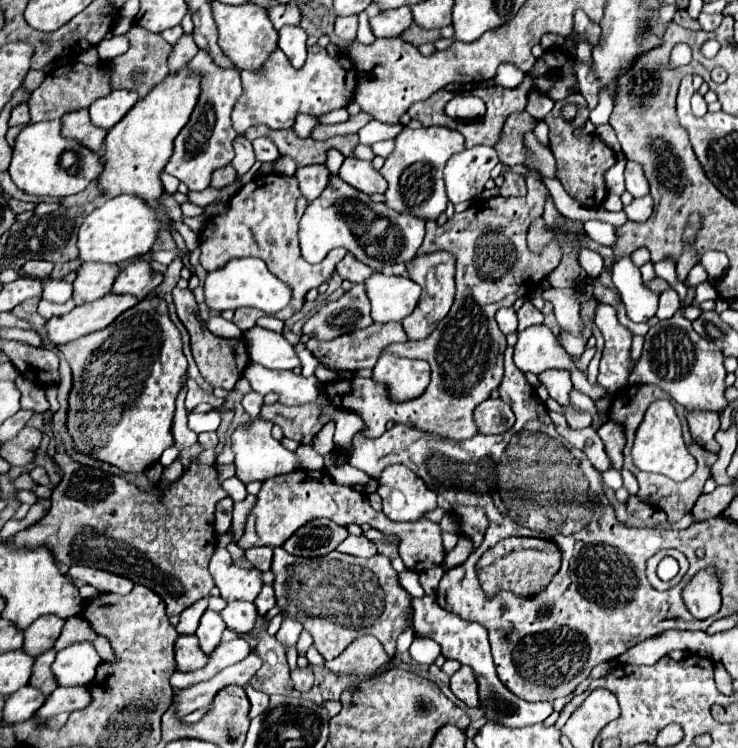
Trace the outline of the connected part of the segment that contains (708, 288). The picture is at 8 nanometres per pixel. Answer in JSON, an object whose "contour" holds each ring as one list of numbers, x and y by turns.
{"contour":[[704,281,702,285,698,285,698,287,696,287,696,297,694,297,694,303,696,303,696,305,700,305,702,301,706,301,706,299,716,299,716,297,718,297,716,289,714,289,708,281]]}

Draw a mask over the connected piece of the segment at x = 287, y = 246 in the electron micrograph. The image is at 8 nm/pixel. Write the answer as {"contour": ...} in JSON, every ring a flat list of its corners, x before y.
{"contour":[[278,173,256,175,250,183,246,183,232,199,230,207,224,215,210,217,200,231,200,263,206,271,216,271,222,267,222,261,238,259,238,257,260,257,268,269,282,281,286,281,294,291,294,301,286,309,282,309,276,317,286,321,294,313,298,313,304,305,304,297,310,289,318,289,326,283,336,271,338,261,346,255,346,249,332,249,326,259,318,265,310,265,300,255,298,247,298,221,304,215,308,201,298,191,296,177,286,177]]}

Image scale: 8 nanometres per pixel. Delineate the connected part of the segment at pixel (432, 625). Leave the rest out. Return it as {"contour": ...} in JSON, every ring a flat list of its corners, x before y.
{"contour":[[426,595,422,599,414,599,414,629,420,635,434,637,442,645,442,655,446,659,456,659,462,665,472,667,476,683,478,683,478,695,480,695,480,707,484,709,484,717,490,723,498,723,504,727,526,727,534,723,542,723,550,713,552,713,552,703,530,703,520,697,516,697,496,675,492,655,490,655,490,645,488,645,488,633,482,625,478,623,468,623,454,613,448,613,446,609,440,609,436,605,434,595]]}

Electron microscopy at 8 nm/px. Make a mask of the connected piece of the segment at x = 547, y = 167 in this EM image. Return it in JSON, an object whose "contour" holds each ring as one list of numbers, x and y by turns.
{"contour":[[528,133,526,137,528,137,526,145,532,149,532,155,526,161,526,167,536,167,536,169,540,169,540,173,544,177,554,179,556,177,556,161,554,161,554,155,550,153,548,147,542,147,538,143,538,139,534,137,534,133]]}

